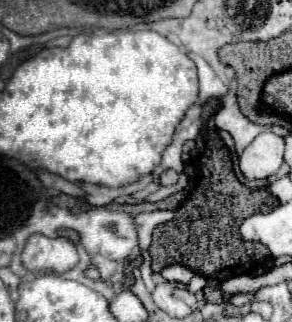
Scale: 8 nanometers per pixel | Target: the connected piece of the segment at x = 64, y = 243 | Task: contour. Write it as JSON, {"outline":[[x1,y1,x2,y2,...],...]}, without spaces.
{"outline":[[36,233,36,235,28,237,28,241,20,253,20,261,28,271,64,273,64,271,70,271,72,267,76,267,80,257,78,257,76,245,70,239,66,239,66,237,52,239,52,237,44,237,44,235]]}

